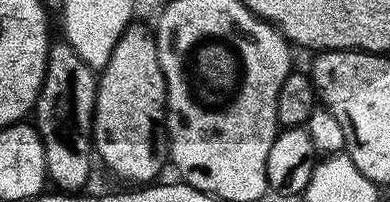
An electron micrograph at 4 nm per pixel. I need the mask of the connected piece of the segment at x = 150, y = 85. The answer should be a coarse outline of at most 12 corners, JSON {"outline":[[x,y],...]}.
{"outline":[[129,23],[99,70],[94,153],[152,183],[170,161],[151,28]]}

